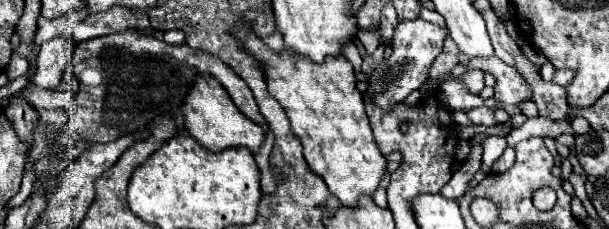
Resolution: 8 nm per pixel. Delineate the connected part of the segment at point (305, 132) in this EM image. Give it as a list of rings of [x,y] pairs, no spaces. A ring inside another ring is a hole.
[[[240,22],[232,34],[236,34],[244,50],[264,66],[268,92],[284,108],[292,132],[304,146],[304,158],[312,172],[324,178],[328,190],[340,198],[344,206],[356,206],[362,194],[372,196],[386,172],[386,158],[374,142],[352,64],[342,54],[340,58],[328,58],[328,62],[322,62],[320,66],[308,62],[308,58],[288,54],[288,48],[276,54],[274,50],[268,50],[244,22]]]

